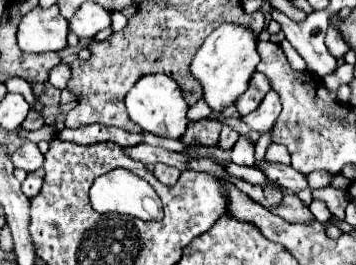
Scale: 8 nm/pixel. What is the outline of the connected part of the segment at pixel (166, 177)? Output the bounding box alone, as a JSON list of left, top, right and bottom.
[153,165,181,185]

